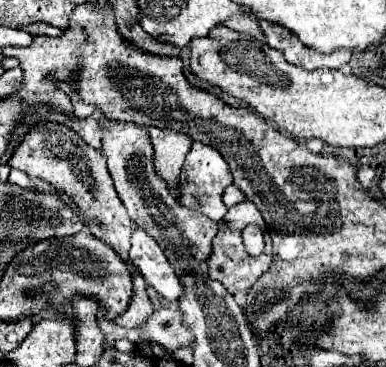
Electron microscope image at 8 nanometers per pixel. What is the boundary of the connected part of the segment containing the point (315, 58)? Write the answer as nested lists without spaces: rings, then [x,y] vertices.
[[[260,22],[260,28],[266,34],[268,46],[280,50],[284,58],[290,64],[302,66],[306,70],[316,70],[316,68],[340,68],[342,64],[348,64],[352,58],[350,50],[336,50],[332,54],[320,54],[308,46],[304,46],[296,34],[288,32],[280,24],[272,22]]]

